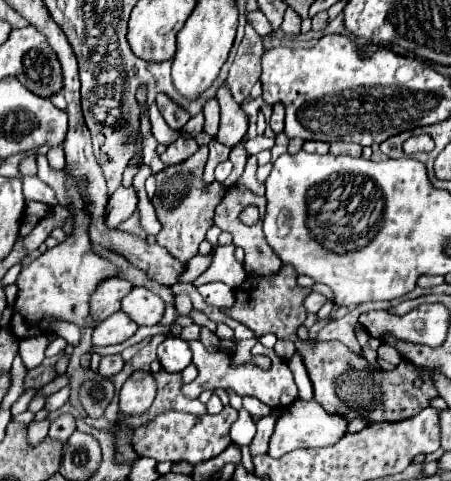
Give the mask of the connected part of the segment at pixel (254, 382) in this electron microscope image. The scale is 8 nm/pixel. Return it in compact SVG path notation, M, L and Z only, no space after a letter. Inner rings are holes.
M187 340L187 344L189 344L191 352L193 352L193 364L195 364L197 370L199 370L199 376L197 376L193 382L181 386L181 392L183 392L187 398L199 398L199 394L201 394L203 390L213 390L213 388L225 388L225 390L227 390L227 388L233 388L239 396L245 396L245 394L255 396L255 398L259 398L263 404L267 404L267 406L273 408L273 410L285 408L285 406L289 406L289 404L295 402L295 398L297 398L297 386L295 386L295 382L293 382L293 374L291 374L287 362L281 360L281 358L275 354L273 348L265 348L261 342L257 342L257 344L253 346L253 350L251 350L253 356L265 354L265 356L269 356L271 362L273 362L271 370L261 370L261 368L255 366L253 362L241 364L241 366L231 366L231 354L225 354L225 352L215 352L215 354L211 354L211 352L207 352L207 350L203 348L203 344L201 344L199 340Z

